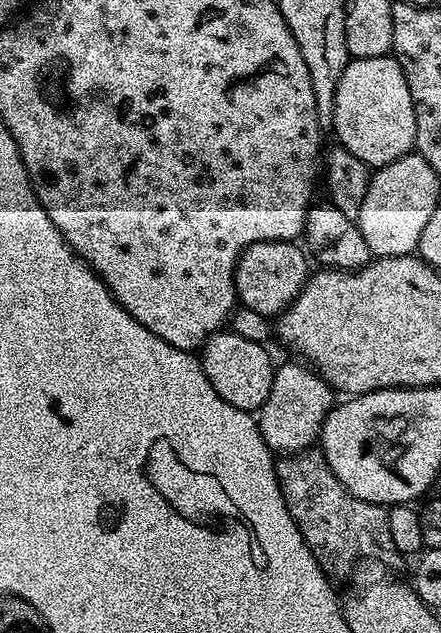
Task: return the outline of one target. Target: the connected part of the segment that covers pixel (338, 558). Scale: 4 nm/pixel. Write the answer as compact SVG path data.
M310 448L299 450L296 454L281 454L276 459L275 465L281 495L287 504L287 512L291 512L291 516L297 521L299 532L311 548L319 568L323 568L323 572L331 580L347 577L352 572L353 565L364 554L370 554L373 558L382 558L385 562L395 558L397 549L391 540L388 509L371 504L367 500L359 500L359 496L351 496L351 492L347 492L347 488L338 480L335 472L331 472L320 449Z

